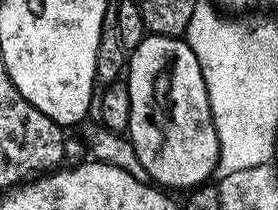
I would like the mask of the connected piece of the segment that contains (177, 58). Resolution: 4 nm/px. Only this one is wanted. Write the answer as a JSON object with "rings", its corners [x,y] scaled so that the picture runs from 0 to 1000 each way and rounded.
{"rings":[[[540,162],[514,181],[464,262],[460,348],[446,386],[475,457],[460,652],[478,748],[525,805],[522,843],[612,914],[680,914],[705,886],[752,871],[784,805],[784,652],[705,248],[691,248],[683,214],[655,181],[594,181],[572,162]]]}

